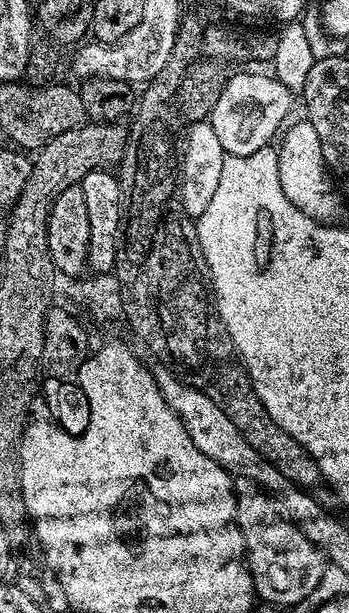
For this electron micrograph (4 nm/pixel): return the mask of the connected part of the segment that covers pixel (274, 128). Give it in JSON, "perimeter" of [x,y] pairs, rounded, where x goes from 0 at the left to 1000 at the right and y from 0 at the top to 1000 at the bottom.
{"perimeter":[[[670,117],[630,153],[599,192],[648,251],[708,254],[768,238],[791,225],[840,171],[842,153],[782,122]]]}

